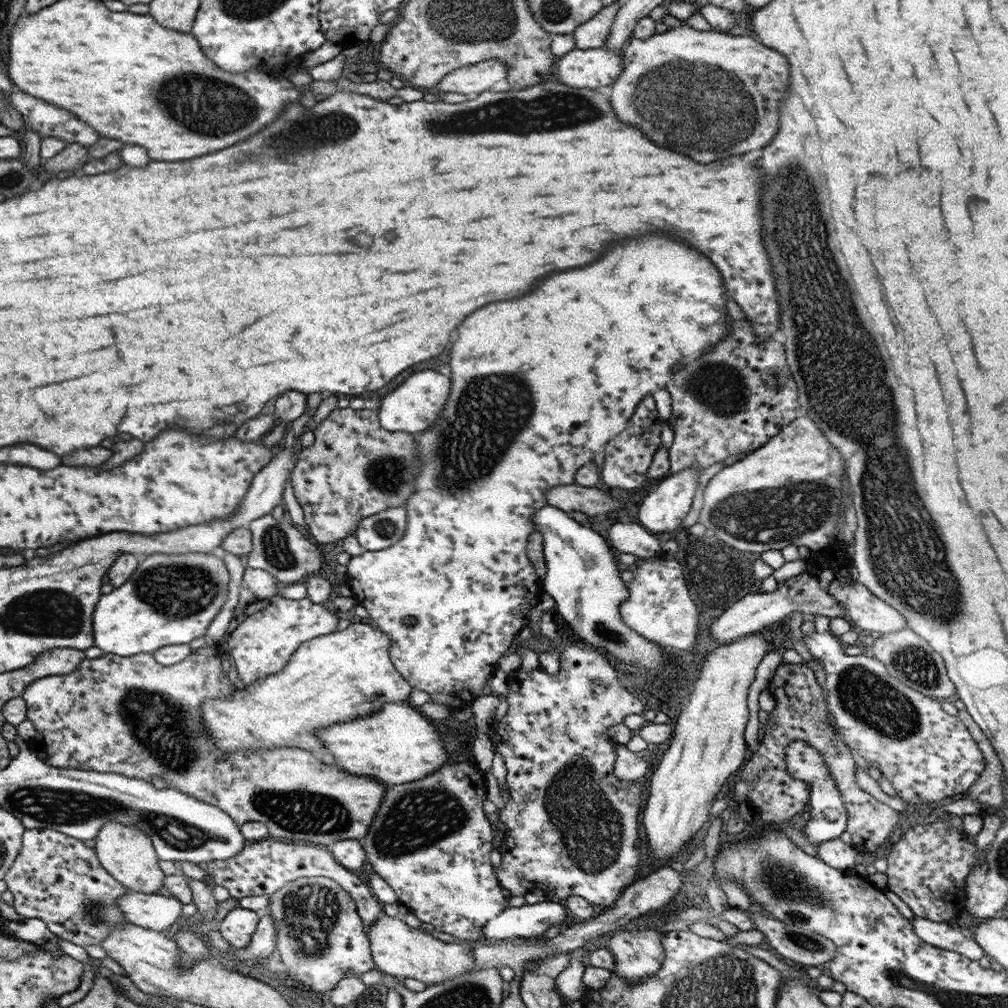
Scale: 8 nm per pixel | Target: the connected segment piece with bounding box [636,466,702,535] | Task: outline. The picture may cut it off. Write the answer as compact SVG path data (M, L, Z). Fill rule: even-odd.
M692 466L662 478L658 488L644 498L636 521L654 535L674 532L690 512L701 472Z

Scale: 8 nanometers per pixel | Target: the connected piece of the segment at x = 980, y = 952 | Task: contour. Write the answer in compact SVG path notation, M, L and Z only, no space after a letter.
M920 917L912 918L912 927L922 942L942 950L950 950L975 961L985 955L983 948L963 927Z

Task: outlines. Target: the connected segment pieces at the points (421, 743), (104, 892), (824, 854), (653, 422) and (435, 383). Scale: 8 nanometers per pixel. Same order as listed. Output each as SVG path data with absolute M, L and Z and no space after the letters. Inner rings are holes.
M388 703L384 710L370 718L338 724L320 732L327 752L336 756L335 762L350 774L368 774L386 784L406 784L418 778L426 778L446 764L451 751L442 736L438 742L438 730L420 710L410 704Z
M26 829L24 838L20 856L3 878L13 894L13 905L18 914L26 918L41 918L59 938L84 948L102 943L110 936L110 929L126 923L125 912L118 906L118 897L129 889L101 866L96 850L84 845L81 839L52 829Z
M840 838L822 842L814 848L818 853L818 858L836 870L853 870L858 864L859 851L852 844L845 843Z
M646 395L638 403L626 428L605 445L602 480L612 488L632 490L644 484L656 450L661 446L660 434L665 420L659 415L654 397Z
M424 369L421 372L414 372L392 392L380 397L379 422L382 428L390 432L402 431L411 435L416 435L416 432L424 432L438 418L438 412L442 410L448 398L448 392L450 392L448 376L435 370Z

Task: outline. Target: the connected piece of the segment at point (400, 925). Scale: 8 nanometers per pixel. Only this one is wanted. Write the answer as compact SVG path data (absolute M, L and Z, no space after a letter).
M383 912L366 928L366 934L372 944L375 966L393 977L416 978L428 986L476 970L474 950L470 944L441 941L421 928L410 927L400 916L390 917Z

